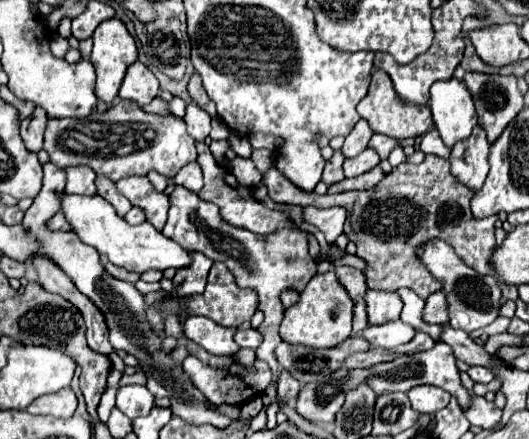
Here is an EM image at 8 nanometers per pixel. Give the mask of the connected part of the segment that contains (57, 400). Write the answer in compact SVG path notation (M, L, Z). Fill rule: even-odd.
M65 388L61 392L37 398L33 404L29 404L27 410L31 414L51 414L57 418L69 418L73 416L75 408L77 408L77 396L71 388Z

